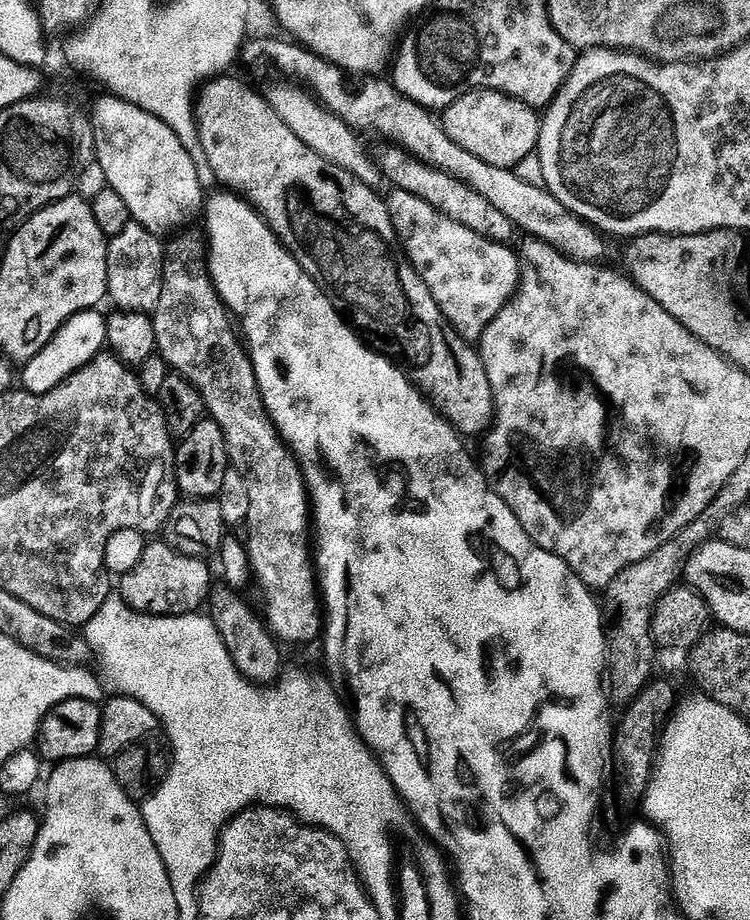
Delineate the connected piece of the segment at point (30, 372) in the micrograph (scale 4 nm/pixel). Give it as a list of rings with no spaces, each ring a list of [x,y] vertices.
[[[100,310],[80,312],[74,318],[70,318],[58,330],[52,341],[44,347],[42,354],[34,354],[34,358],[30,358],[23,365],[23,391],[41,396],[57,388],[63,380],[71,378],[79,368],[84,368],[105,351],[110,340],[109,329],[109,321],[106,316],[104,320]]]

